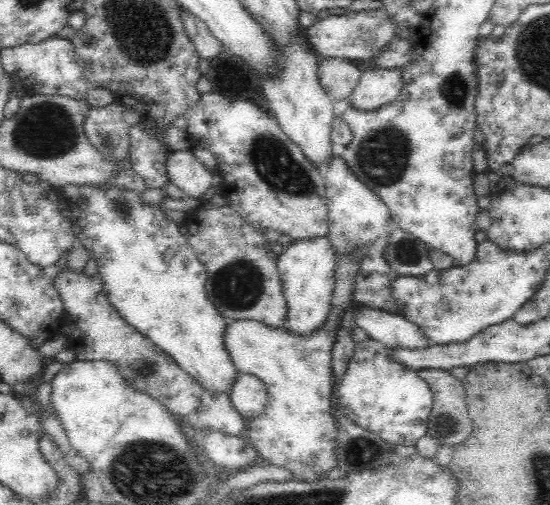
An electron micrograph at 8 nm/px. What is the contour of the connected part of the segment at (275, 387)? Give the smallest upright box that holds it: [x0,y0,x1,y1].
[224,247,367,483]

